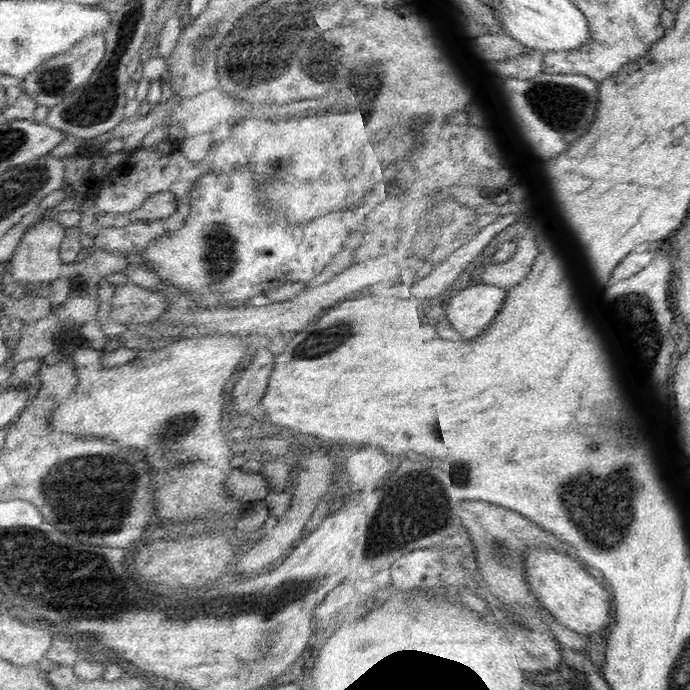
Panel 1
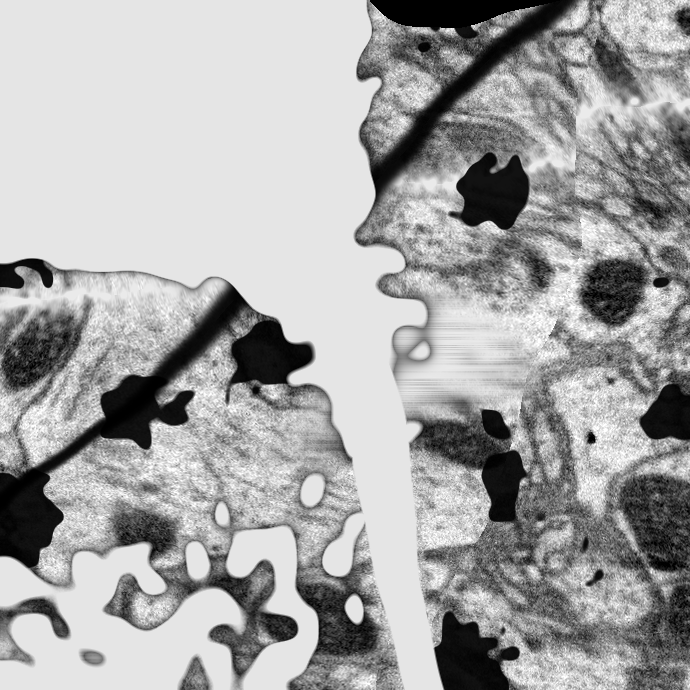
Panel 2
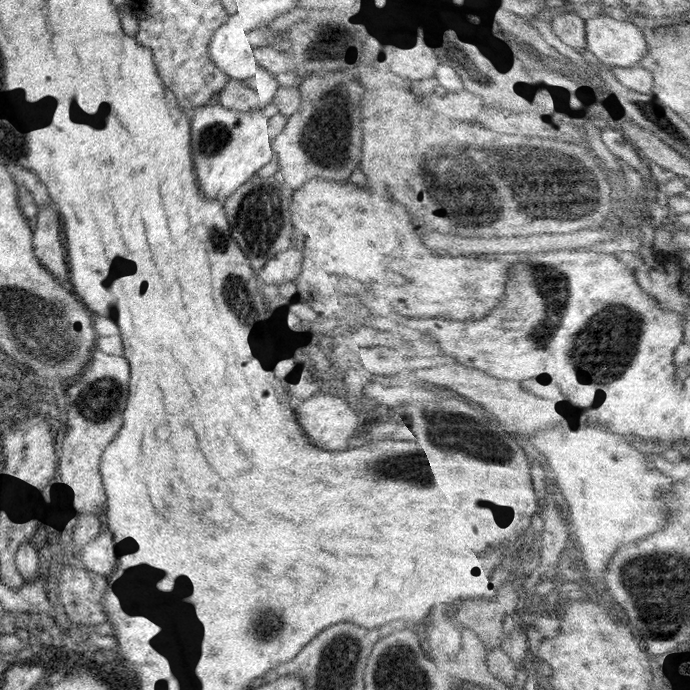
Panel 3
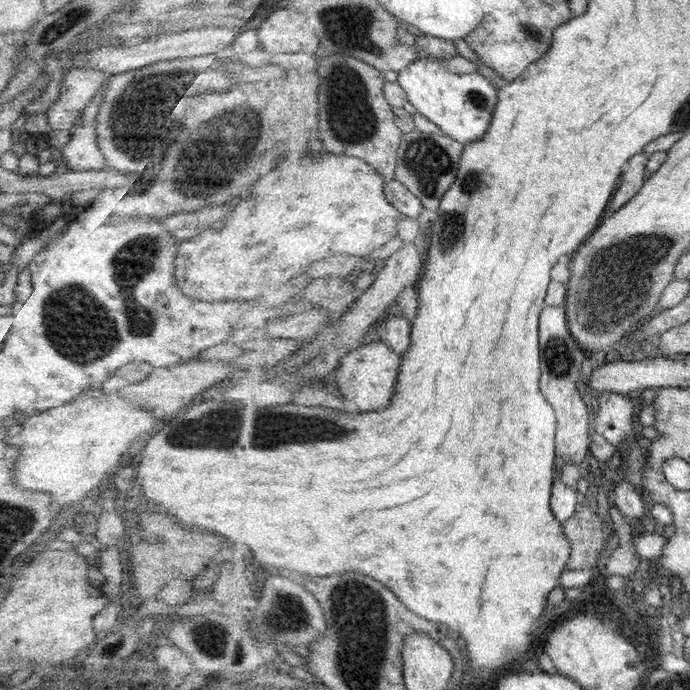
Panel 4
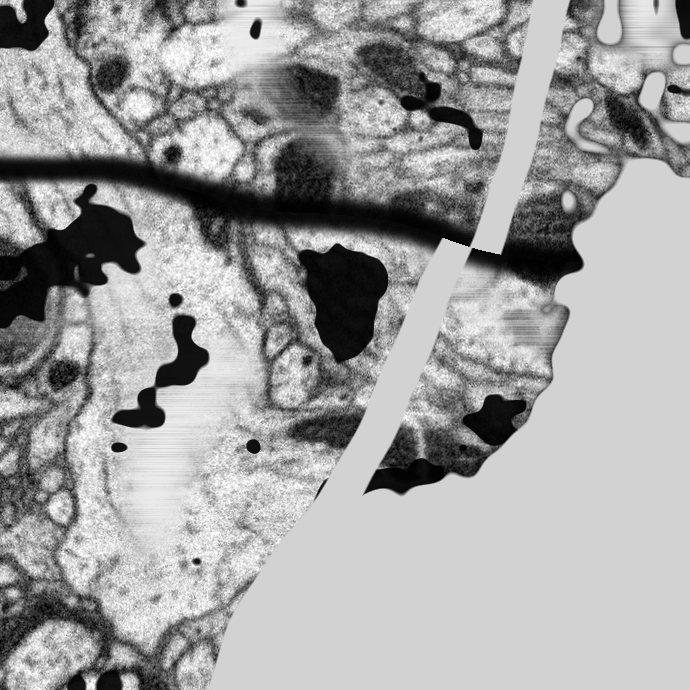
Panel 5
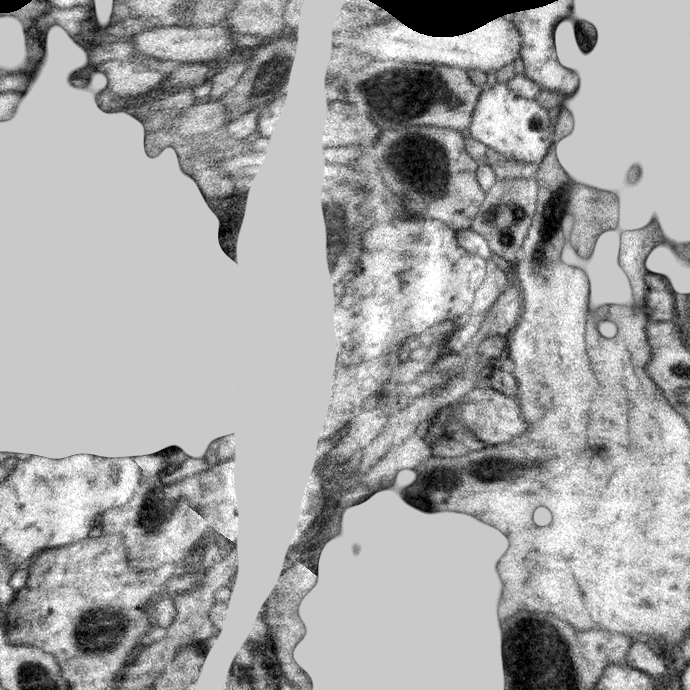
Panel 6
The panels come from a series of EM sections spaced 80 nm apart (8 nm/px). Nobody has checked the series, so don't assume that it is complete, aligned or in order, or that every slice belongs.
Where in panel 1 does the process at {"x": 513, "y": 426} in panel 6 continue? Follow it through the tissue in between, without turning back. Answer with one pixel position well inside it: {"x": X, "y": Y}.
{"x": 471, "y": 309}

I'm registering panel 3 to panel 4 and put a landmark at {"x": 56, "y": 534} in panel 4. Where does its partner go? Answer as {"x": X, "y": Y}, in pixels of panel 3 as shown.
{"x": 597, "y": 585}

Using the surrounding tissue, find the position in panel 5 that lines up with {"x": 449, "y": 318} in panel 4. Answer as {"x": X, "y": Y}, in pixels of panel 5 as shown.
{"x": 226, "y": 326}

